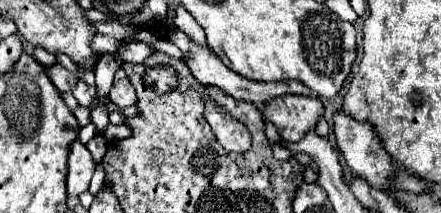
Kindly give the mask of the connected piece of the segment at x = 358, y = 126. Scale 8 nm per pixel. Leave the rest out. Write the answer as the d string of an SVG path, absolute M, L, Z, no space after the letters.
M336 112L334 114L334 136L336 136L336 144L338 144L340 152L344 154L346 164L354 170L354 174L364 176L370 182L370 186L382 188L386 194L390 194L390 190L386 190L386 188L390 186L388 178L390 178L392 162L390 162L388 152L380 144L380 138L374 134L372 126L368 126L364 122L358 122L358 120L342 114L342 112Z

